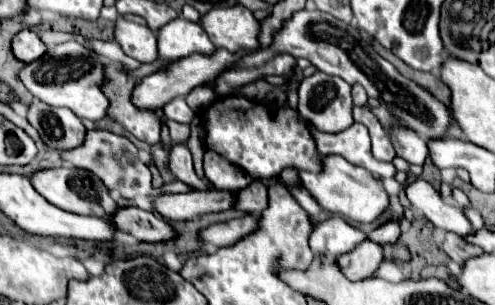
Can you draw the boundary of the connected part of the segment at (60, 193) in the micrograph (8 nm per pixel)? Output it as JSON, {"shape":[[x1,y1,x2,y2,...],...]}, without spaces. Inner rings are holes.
{"shape":[[60,166,60,168,44,168,38,170,30,176,30,182,34,184,34,188,46,198,50,200,54,206,66,210,66,212,74,212,74,214,86,214,86,216,98,216,98,218,110,218,116,212,116,202,110,198,106,186,102,184,102,180,98,176,94,176,92,172,86,172,82,168,76,166]]}

